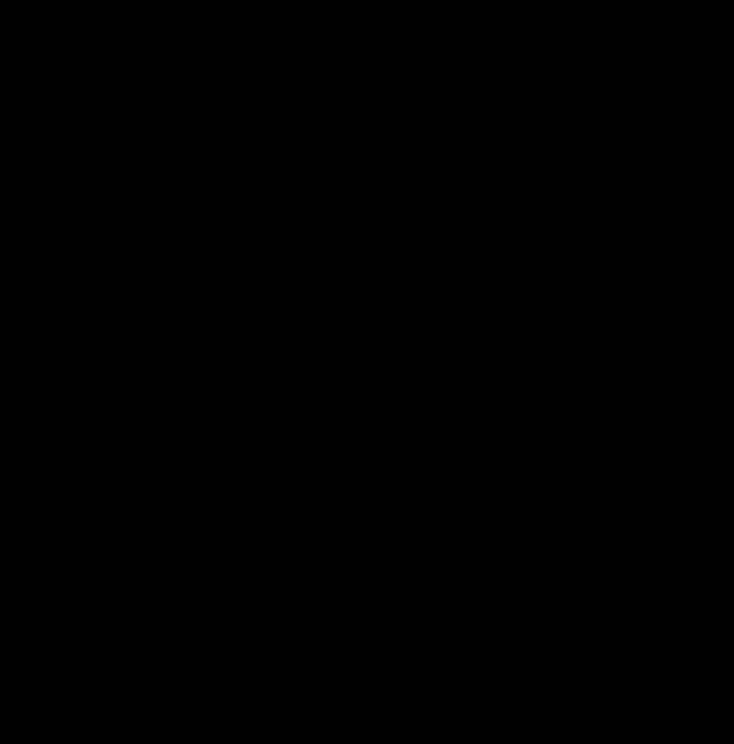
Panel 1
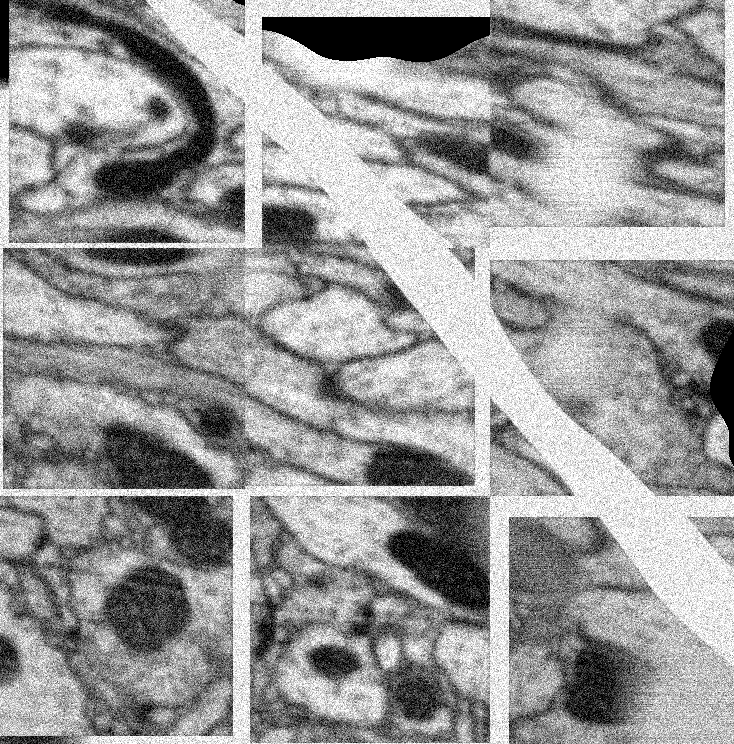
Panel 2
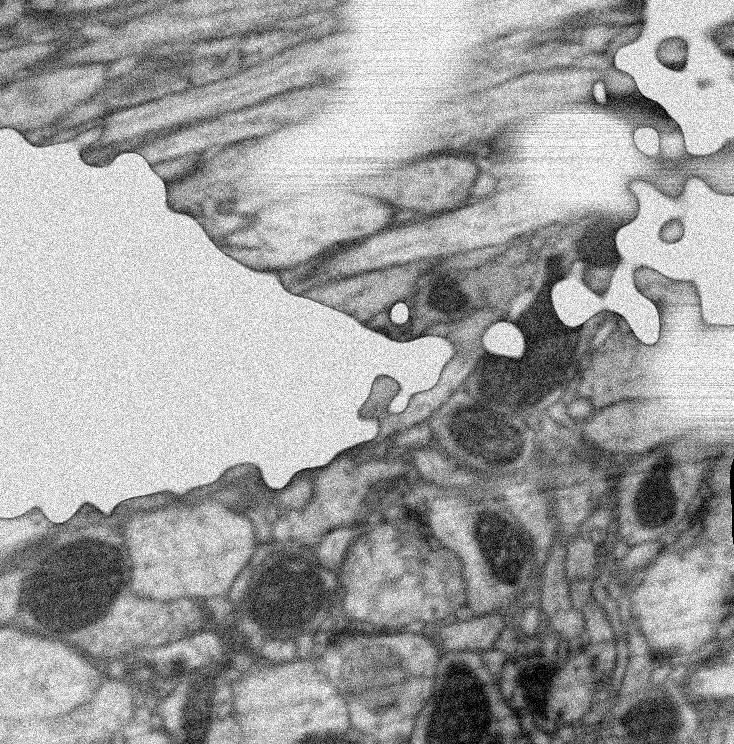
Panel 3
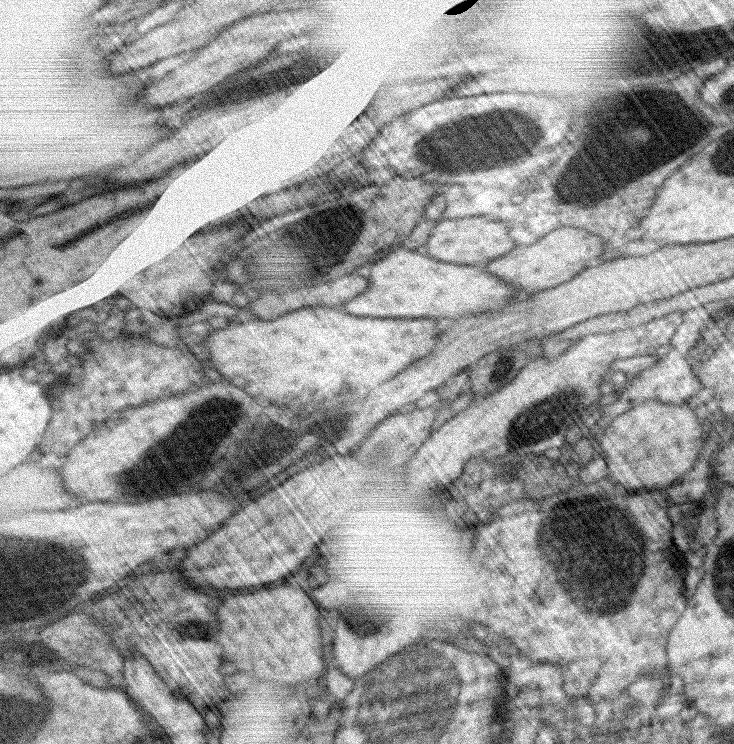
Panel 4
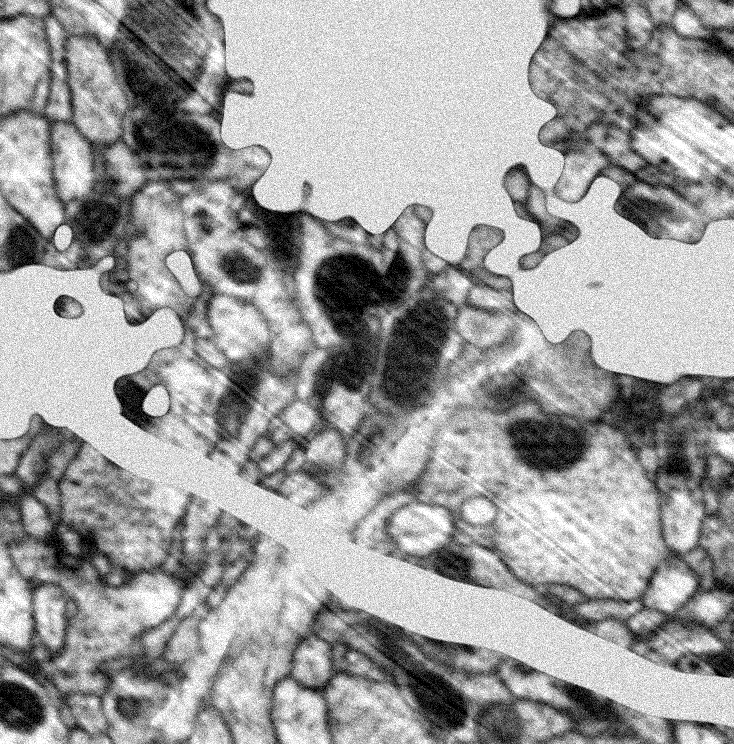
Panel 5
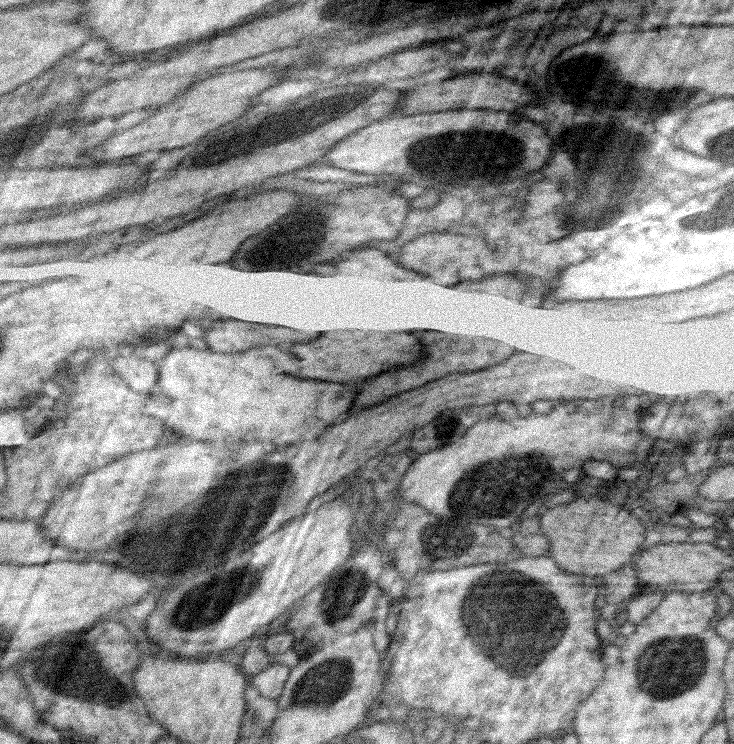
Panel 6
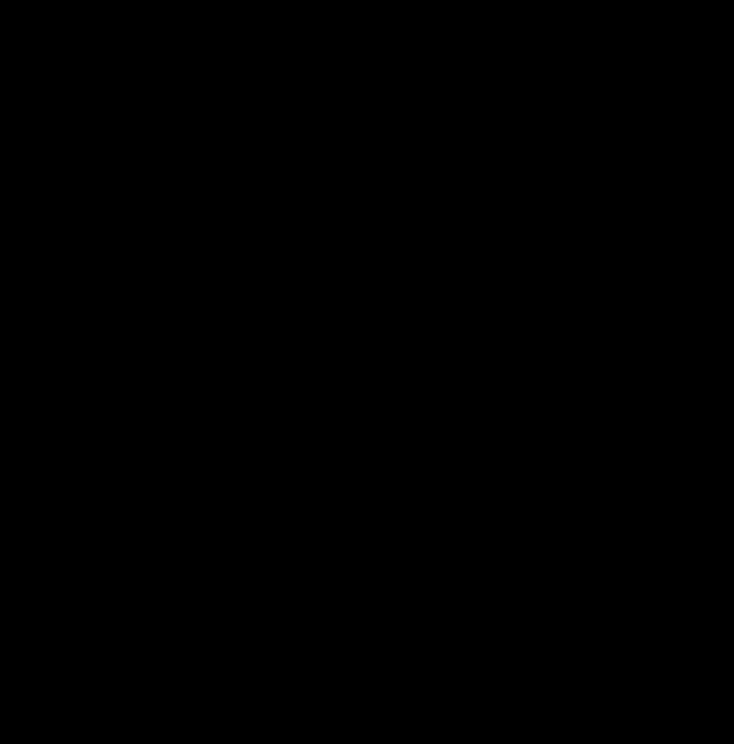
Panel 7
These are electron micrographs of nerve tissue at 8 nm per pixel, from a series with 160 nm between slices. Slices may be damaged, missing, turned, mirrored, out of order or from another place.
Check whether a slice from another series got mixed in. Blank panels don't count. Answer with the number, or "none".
5

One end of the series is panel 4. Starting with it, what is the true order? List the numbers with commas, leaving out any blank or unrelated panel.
4, 6, 2, 3

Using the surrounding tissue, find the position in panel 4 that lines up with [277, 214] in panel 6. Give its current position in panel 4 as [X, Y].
[294, 218]

